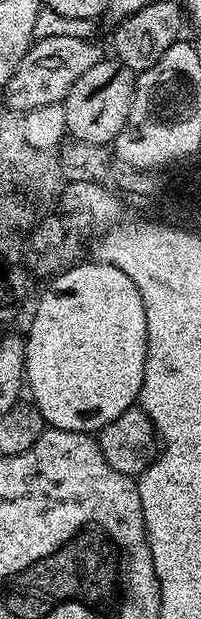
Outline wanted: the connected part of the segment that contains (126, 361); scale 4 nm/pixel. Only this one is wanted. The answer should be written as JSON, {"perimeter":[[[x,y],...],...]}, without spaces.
{"perimeter":[[[82,261],[77,266],[69,268],[68,270],[61,272],[59,275],[55,275],[45,285],[46,292],[38,299],[38,308],[34,311],[34,320],[30,323],[30,335],[25,336],[26,340],[26,370],[24,372],[25,382],[28,384],[28,395],[32,400],[34,406],[40,409],[40,413],[46,418],[47,424],[55,431],[80,431],[83,433],[97,433],[101,427],[108,425],[112,421],[116,421],[116,417],[120,417],[125,413],[129,407],[135,406],[139,402],[142,394],[142,382],[144,381],[144,365],[146,364],[146,318],[144,317],[144,301],[140,297],[140,293],[136,289],[136,285],[132,281],[132,277],[128,277],[128,273],[124,273],[120,269],[116,269],[112,265],[107,263],[100,263],[97,261]]]}

